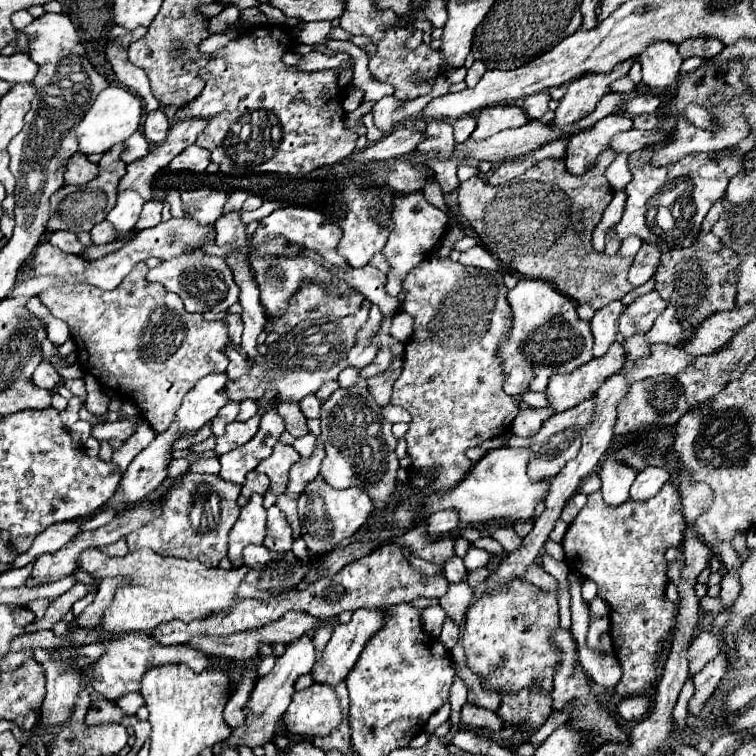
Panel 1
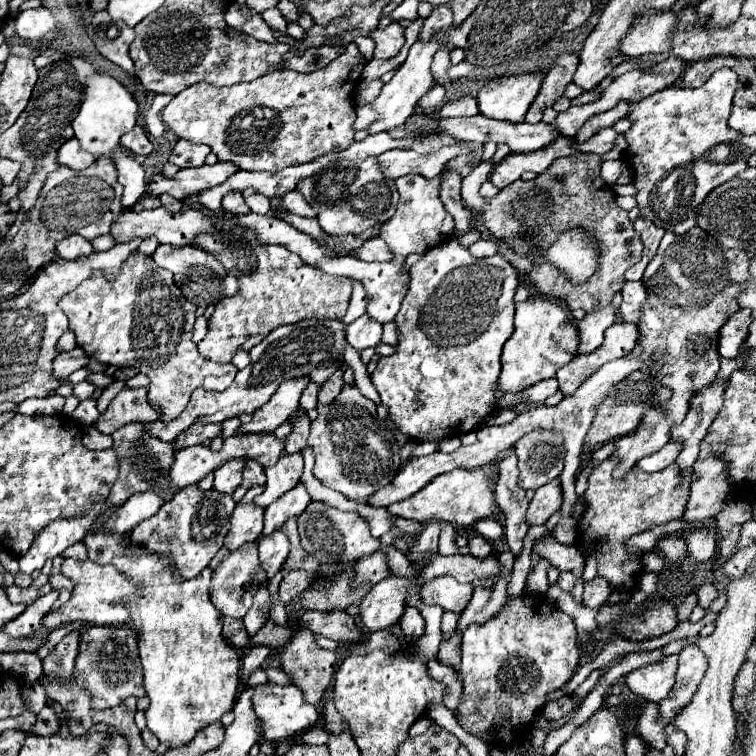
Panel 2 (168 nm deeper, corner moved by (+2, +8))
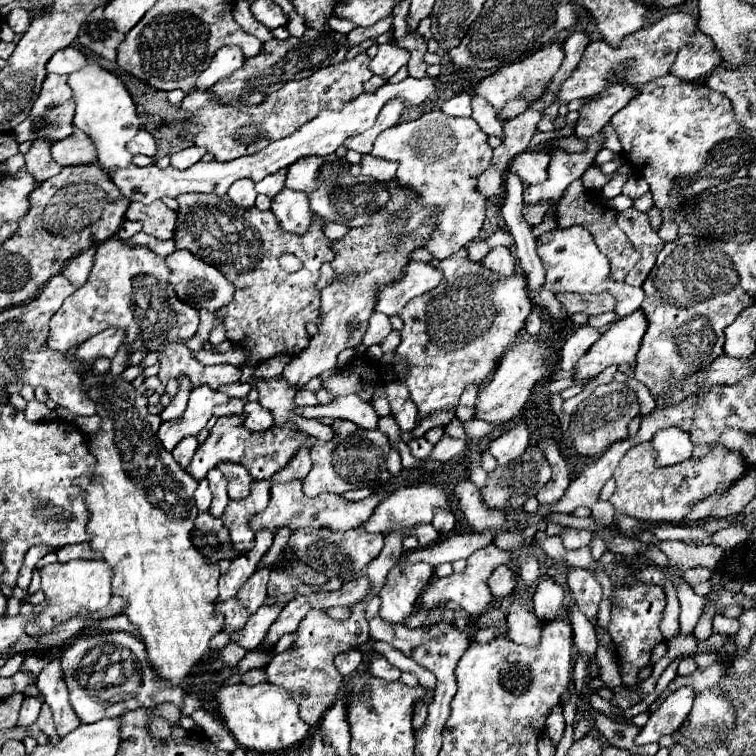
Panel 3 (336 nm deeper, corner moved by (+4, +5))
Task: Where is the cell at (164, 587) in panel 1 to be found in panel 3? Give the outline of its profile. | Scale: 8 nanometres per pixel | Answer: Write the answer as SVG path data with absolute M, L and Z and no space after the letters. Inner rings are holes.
M69 561L69 563L51 563L41 569L41 589L45 591L45 609L27 623L27 635L43 637L53 627L65 623L71 617L83 613L83 609L95 613L107 607L111 599L111 575L113 569L105 561Z

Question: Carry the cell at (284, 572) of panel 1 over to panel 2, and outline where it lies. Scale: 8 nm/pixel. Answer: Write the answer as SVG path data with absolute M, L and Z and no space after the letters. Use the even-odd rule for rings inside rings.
M249 542L249 544L245 544L245 548L229 552L229 556L213 570L213 578L211 578L211 586L209 586L211 602L223 616L243 618L251 608L251 600L257 592L259 582L265 582L265 580L267 580L267 574L259 566L255 544Z

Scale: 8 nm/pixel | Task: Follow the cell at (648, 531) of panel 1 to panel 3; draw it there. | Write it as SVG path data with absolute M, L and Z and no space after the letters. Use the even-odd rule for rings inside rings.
M645 441L631 447L619 461L613 473L617 487L609 499L615 507L613 523L617 523L621 515L637 517L643 521L679 523L695 503L715 491L729 489L745 471L743 457L723 449L721 445L713 447L711 453L703 459L687 459L673 467L653 467L653 455L655 451L651 449L651 443Z

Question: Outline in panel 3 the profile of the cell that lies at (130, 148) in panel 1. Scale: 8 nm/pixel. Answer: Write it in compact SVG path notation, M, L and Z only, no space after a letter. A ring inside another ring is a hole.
M139 129L137 135L135 135L135 139L127 143L127 149L129 149L133 155L151 155L151 157L153 157L155 151L157 151L155 139L153 139L147 131L143 131L143 129Z

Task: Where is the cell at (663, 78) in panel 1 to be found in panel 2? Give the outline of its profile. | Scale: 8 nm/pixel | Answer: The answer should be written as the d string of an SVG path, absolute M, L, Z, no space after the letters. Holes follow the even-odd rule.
M639 12L635 24L627 38L619 40L621 54L643 56L643 54L661 54L669 48L669 34L675 26L675 14L669 12Z

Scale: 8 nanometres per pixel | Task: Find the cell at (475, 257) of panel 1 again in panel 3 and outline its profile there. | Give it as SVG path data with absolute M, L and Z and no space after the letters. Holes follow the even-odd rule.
M493 247L481 261L487 269L499 271L501 275L511 275L515 271L515 257L507 247Z

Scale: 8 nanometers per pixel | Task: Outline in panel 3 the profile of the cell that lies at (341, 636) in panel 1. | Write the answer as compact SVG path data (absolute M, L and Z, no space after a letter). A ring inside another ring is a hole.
M399 563L389 571L385 587L379 591L379 617L387 623L403 623L413 611L423 587L429 583L433 567L429 563Z

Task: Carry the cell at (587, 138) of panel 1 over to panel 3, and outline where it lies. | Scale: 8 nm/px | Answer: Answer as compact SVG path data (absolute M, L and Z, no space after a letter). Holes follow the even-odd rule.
M613 85L607 87L601 95L603 97L593 99L579 109L581 115L575 127L577 137L589 139L599 133L611 121L611 117L621 111L625 103L629 103L629 97L633 97L633 85Z

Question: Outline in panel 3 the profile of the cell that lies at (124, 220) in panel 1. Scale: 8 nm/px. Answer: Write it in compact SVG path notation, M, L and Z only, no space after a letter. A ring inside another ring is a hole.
M87 63L83 69L69 75L69 87L73 89L77 103L73 125L85 131L93 141L99 165L107 171L129 167L133 155L127 151L127 141L131 141L139 131L139 117L123 81L117 75L99 67L97 63Z

